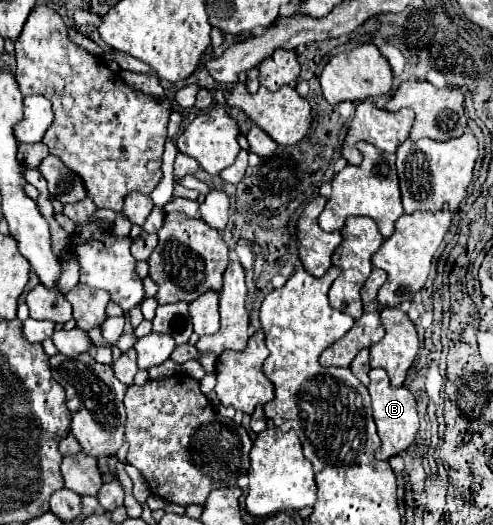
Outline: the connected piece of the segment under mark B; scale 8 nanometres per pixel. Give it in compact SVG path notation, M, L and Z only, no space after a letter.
M372 369L370 371L370 385L368 385L370 397L372 397L372 409L374 409L374 421L378 427L378 435L382 441L380 451L376 451L378 461L388 461L394 455L400 455L406 451L416 433L418 433L418 411L416 411L416 399L406 387L392 389L388 373L384 369Z

